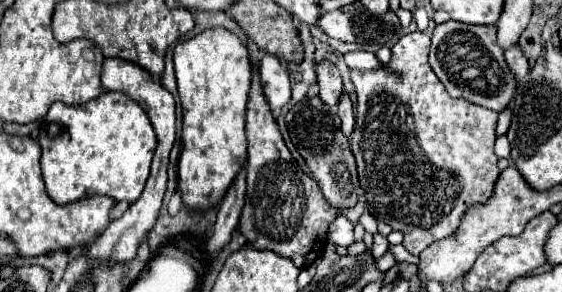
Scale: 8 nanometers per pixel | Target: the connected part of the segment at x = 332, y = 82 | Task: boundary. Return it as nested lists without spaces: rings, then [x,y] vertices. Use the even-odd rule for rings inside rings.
[[[320,60],[316,64],[316,74],[318,74],[318,84],[320,84],[320,98],[324,104],[330,108],[338,104],[340,94],[344,92],[342,88],[342,78],[338,68],[330,60]]]

